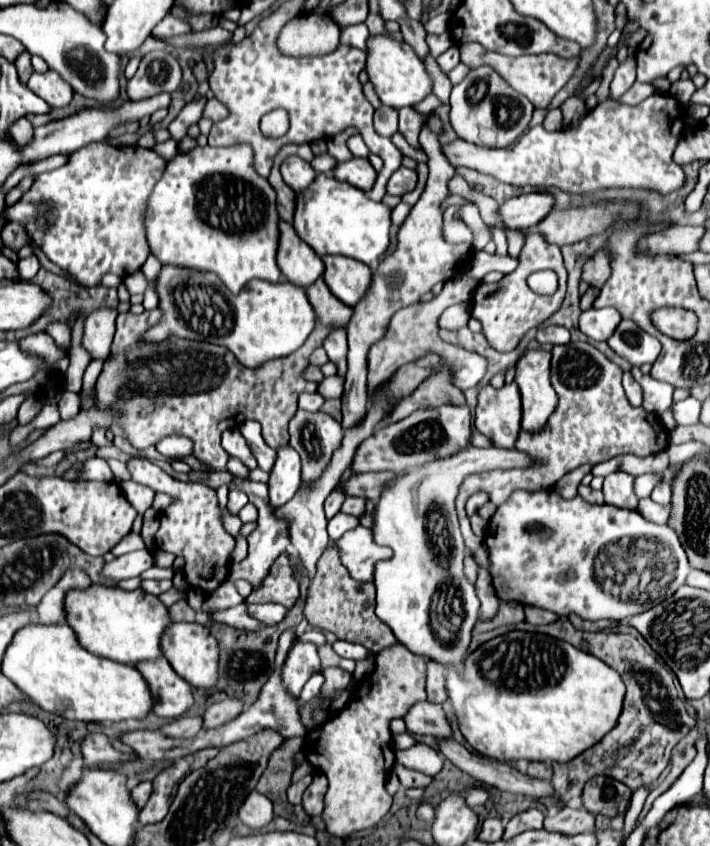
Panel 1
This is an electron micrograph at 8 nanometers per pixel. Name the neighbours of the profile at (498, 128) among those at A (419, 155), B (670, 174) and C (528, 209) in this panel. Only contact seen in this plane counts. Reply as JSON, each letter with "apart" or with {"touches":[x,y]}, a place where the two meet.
{"A":"apart","B":{"touches":[492,147]},"C":"apart"}

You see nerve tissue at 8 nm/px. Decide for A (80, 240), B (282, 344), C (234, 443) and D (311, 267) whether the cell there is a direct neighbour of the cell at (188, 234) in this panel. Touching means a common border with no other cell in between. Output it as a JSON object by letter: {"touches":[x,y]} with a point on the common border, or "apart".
{"A":{"touches":[145,206]},"B":{"touches":[220,280]},"C":"apart","D":{"touches":[277,251]}}

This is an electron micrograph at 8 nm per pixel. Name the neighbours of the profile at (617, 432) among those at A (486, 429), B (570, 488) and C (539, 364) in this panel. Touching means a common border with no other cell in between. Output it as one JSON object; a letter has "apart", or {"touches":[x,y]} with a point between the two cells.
{"A":{"touches":[516,438]},"B":{"touches":[570,471]},"C":{"touches":[554,391]}}

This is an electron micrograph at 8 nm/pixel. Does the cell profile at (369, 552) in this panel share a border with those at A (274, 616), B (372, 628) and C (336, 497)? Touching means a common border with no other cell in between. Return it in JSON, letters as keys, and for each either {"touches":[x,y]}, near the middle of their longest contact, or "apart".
{"A":"apart","B":{"touches":[346,567]},"C":"apart"}

